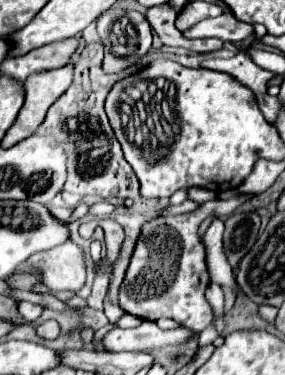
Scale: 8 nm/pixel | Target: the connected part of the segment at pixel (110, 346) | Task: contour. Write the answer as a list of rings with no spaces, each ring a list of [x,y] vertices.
[[[143,321],[143,325],[135,329],[121,329],[115,327],[103,337],[103,349],[109,353],[151,353],[165,349],[169,345],[183,345],[187,343],[195,331],[187,327],[177,327],[177,329],[159,329],[157,323]]]

